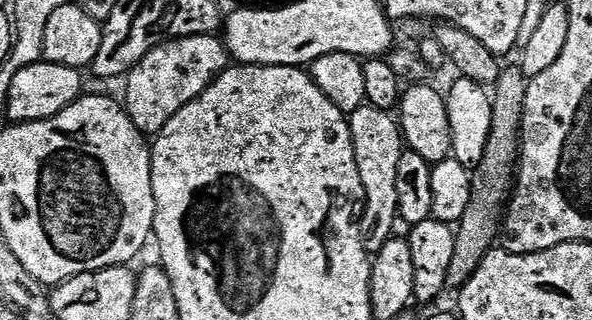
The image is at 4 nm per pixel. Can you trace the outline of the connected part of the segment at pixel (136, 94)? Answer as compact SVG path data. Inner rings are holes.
M215 34L177 36L148 47L147 53L125 76L127 89L121 95L121 100L127 109L127 117L140 132L154 133L162 128L172 112L202 92L228 64L229 53Z

